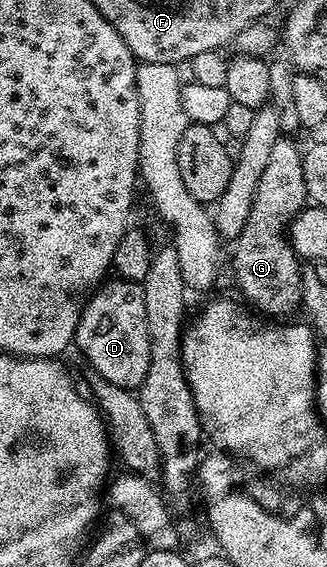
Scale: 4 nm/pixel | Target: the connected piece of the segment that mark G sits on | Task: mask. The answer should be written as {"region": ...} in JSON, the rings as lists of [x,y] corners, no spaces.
{"region":[[[289,137],[278,139],[268,156],[268,162],[259,185],[257,185],[254,202],[250,209],[249,217],[241,231],[240,235],[234,240],[233,246],[233,273],[235,281],[243,293],[244,297],[252,304],[258,312],[269,317],[279,317],[275,315],[289,315],[295,309],[296,311],[302,304],[302,266],[301,261],[292,249],[290,240],[284,233],[285,228],[290,221],[297,216],[304,207],[306,207],[308,198],[305,189],[304,165],[300,148],[292,142]]]}

